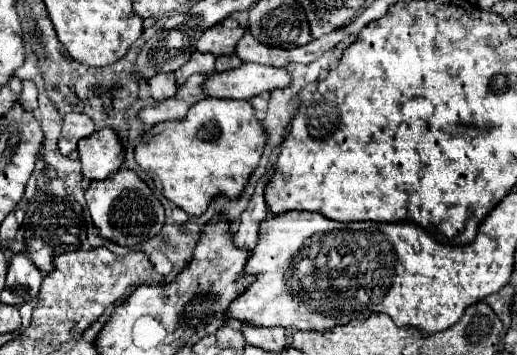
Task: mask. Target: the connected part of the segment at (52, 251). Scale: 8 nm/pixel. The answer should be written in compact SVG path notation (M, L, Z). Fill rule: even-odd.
M48 195L44 199L34 199L32 203L28 203L24 227L26 227L26 245L28 245L26 255L36 263L38 269L50 273L54 269L56 255L76 251L82 247L84 239L88 237L90 213L86 207L76 205L76 201L72 201L72 197L68 195L66 197Z

